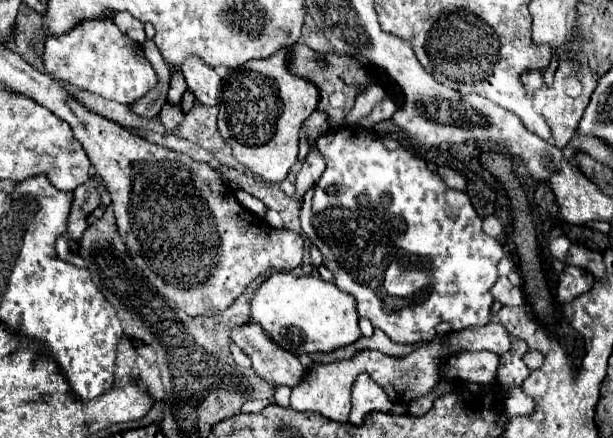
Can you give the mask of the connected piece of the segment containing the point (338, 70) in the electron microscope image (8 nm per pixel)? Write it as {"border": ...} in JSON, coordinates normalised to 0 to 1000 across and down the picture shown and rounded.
{"border":[[[485,96],[485,100],[478,100],[471,110],[468,155],[471,155],[475,169],[491,174],[494,183],[504,183],[504,187],[511,187],[520,201],[520,219],[524,224],[520,224],[517,251],[533,260],[537,292],[556,292],[563,283],[563,265],[576,247],[576,228],[579,228],[582,210],[589,210],[605,187],[605,178],[599,174],[599,160],[579,132],[573,132],[573,128],[560,128],[556,132],[556,128],[537,123],[537,151],[533,151],[530,146],[530,128],[511,119],[494,96]]]}

